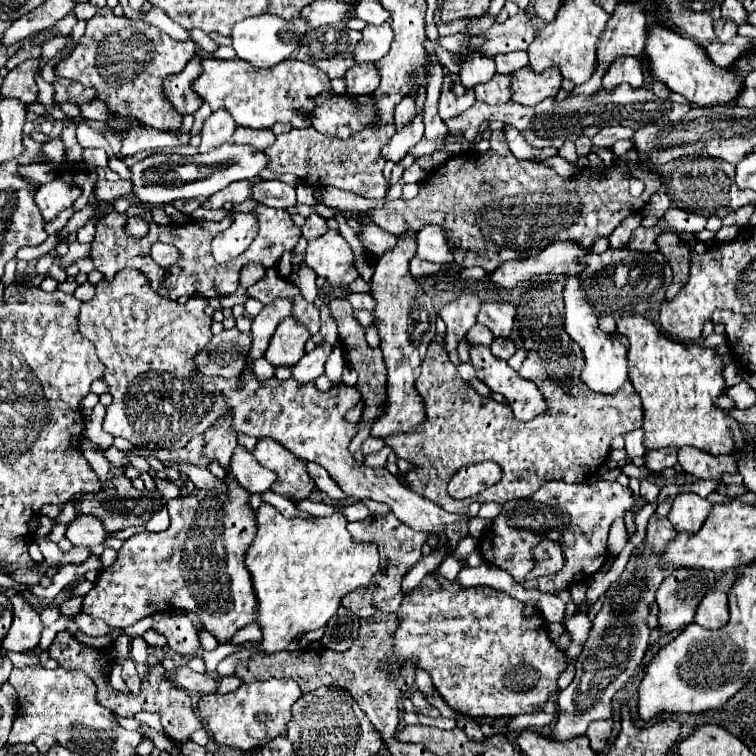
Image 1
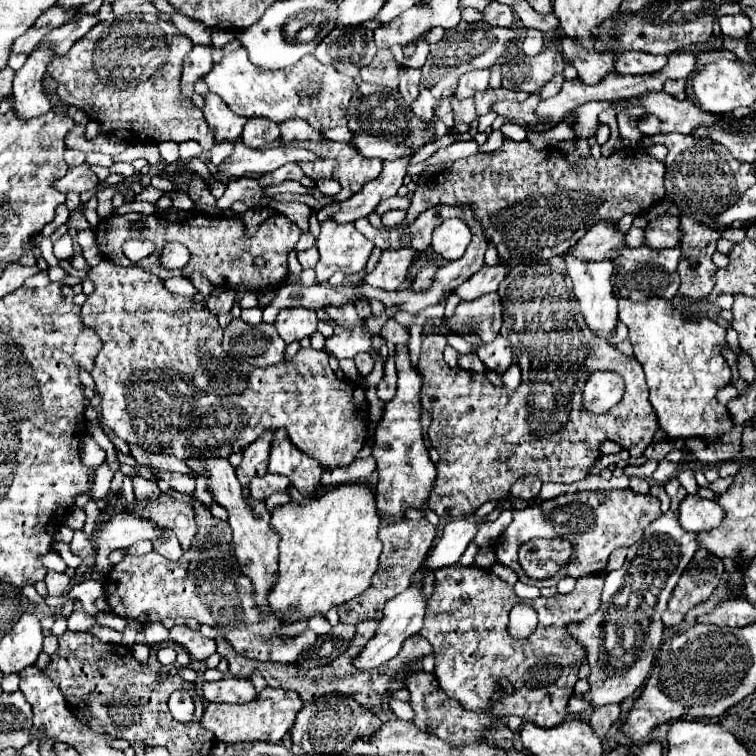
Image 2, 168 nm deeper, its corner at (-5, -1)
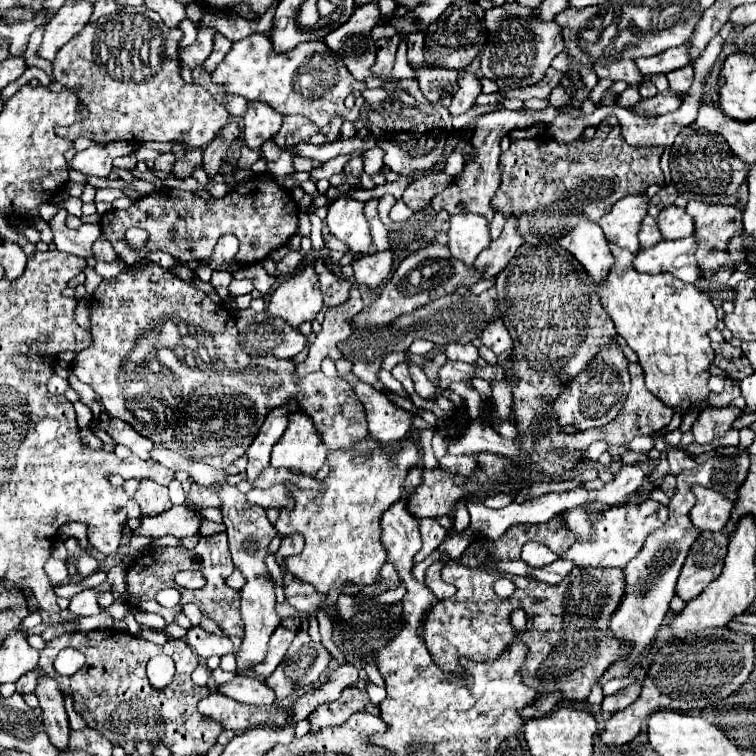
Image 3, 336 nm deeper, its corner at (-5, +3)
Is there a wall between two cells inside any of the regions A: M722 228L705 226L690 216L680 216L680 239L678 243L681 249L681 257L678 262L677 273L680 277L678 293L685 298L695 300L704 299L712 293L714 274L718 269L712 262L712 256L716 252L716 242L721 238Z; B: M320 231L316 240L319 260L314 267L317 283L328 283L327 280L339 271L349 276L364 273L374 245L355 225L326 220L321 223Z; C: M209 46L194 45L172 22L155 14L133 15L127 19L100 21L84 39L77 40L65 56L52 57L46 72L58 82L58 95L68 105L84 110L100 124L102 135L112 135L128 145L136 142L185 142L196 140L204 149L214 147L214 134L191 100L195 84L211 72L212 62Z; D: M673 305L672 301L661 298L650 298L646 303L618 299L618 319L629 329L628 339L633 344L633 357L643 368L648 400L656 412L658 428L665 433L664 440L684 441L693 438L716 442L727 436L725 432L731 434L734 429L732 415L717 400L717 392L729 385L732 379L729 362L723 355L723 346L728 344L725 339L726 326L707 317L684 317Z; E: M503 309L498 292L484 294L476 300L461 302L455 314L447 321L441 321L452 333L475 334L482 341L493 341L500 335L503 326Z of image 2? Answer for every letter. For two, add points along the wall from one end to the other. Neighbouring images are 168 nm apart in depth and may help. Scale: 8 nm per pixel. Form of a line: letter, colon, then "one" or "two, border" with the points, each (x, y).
A: one
B: one
C: two, border (193, 44), (182, 59), (182, 67), (179, 74), (179, 88), (190, 99)
D: one
E: one

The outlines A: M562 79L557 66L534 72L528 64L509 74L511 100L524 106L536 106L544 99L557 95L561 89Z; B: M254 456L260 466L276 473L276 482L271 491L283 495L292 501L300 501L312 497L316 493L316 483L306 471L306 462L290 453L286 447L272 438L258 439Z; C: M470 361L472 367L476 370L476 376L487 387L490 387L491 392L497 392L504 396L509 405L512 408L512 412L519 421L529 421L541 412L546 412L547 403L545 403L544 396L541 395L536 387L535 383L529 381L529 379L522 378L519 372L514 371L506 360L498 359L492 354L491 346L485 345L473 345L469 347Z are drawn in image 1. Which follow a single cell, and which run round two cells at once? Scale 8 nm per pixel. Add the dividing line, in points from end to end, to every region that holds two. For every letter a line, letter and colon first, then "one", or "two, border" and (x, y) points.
A: one
B: one
C: one

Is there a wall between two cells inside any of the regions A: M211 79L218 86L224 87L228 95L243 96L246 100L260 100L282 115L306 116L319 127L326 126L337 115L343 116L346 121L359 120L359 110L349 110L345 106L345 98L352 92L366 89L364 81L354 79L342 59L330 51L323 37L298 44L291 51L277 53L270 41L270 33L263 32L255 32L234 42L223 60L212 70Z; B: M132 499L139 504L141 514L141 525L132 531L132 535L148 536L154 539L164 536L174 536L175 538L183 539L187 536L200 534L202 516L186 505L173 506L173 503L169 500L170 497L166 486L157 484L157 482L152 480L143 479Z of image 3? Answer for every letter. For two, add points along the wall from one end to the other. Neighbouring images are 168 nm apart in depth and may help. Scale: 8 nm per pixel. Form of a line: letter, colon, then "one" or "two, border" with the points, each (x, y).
A: one
B: two, border (173, 506), (158, 514), (151, 516), (143, 515), (141, 517)

